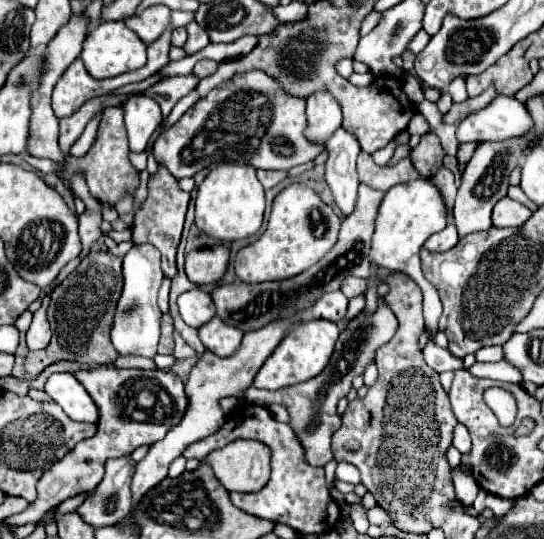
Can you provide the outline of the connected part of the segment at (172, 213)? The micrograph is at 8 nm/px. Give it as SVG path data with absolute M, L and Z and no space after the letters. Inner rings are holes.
M159 167L157 175L149 177L149 197L147 201L139 207L135 223L133 223L133 243L151 243L159 249L161 253L161 265L165 277L173 279L177 275L177 265L175 265L175 253L179 247L181 231L183 231L183 221L185 221L185 211L189 203L189 193L181 191L177 185L175 177L169 177L165 169Z

